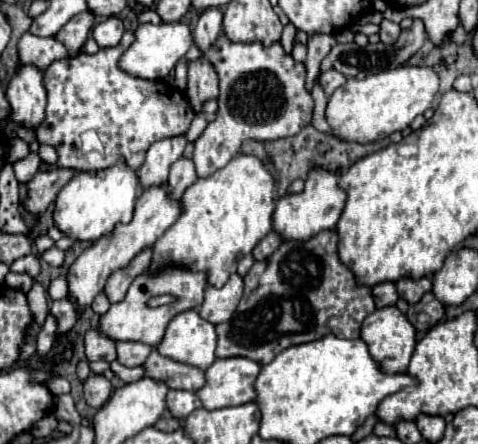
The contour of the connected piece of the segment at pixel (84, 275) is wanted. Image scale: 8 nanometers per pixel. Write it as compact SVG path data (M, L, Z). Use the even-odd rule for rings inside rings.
M160 186L148 188L146 192L140 194L138 206L134 206L134 218L126 226L116 226L114 234L100 238L76 258L76 262L68 270L66 280L68 280L68 298L74 302L74 306L78 306L78 316L82 316L82 312L92 304L96 294L104 290L104 284L110 278L110 274L126 268L138 252L150 248L178 220L180 212L182 212L180 202L172 200L166 194L166 188Z

